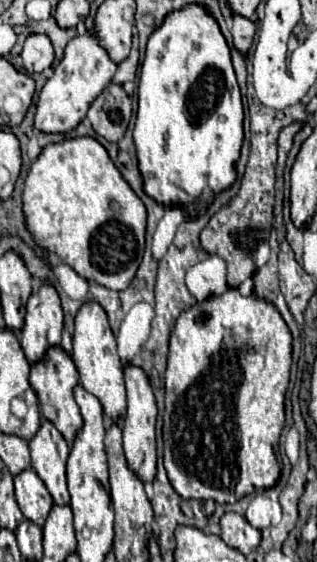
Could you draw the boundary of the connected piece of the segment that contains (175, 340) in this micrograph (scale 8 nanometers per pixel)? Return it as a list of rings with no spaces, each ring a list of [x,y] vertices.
[[[228,288],[224,294],[198,302],[190,310],[180,314],[174,332],[170,336],[170,352],[166,368],[166,410],[164,410],[164,468],[178,496],[182,496],[184,500],[214,500],[218,504],[234,504],[244,496],[262,492],[276,484],[276,480],[280,478],[280,462],[276,458],[274,444],[278,444],[280,432],[284,428],[284,394],[290,380],[290,364],[292,364],[292,336],[288,326],[284,324],[282,316],[272,304],[256,298],[254,294],[244,298],[238,294],[236,288]]]

